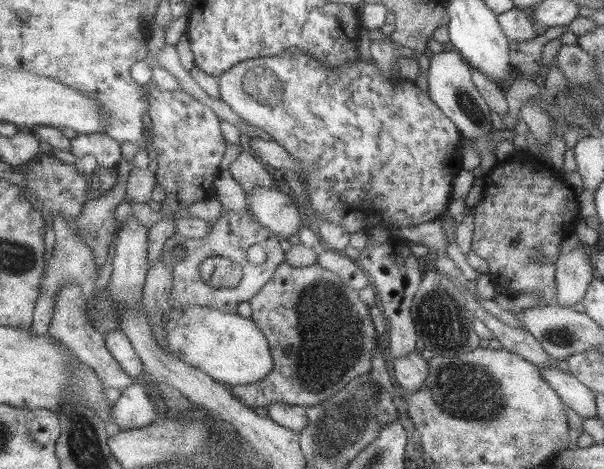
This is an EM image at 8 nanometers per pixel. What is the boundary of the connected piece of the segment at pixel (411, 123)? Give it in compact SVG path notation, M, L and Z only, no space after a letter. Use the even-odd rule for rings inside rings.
M285 52L281 55L255 57L253 59L245 59L239 64L227 69L227 72L217 77L218 90L220 100L225 102L241 119L248 125L254 125L263 129L268 133L277 145L280 145L291 159L294 159L302 172L298 173L298 180L302 183L302 189L306 191L308 197L309 208L313 210L313 214L317 218L336 223L342 227L347 233L357 233L364 231L368 233L374 227L407 227L431 221L439 216L441 212L450 203L452 198L452 181L460 168L459 158L461 150L461 137L459 130L455 124L447 119L446 115L431 101L427 92L421 91L411 81L400 79L396 83L389 83L385 79L381 79L377 67L372 62L364 62L358 59L355 63L337 67L337 69L329 69L323 67L321 63L317 63L310 55L305 52Z

